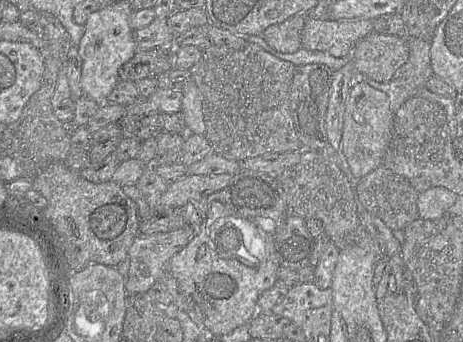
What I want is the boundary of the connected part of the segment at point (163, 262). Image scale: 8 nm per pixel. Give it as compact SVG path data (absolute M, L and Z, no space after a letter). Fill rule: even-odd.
M184 228L168 233L139 234L128 251L127 294L146 293L167 272L171 257L183 249L193 236Z

